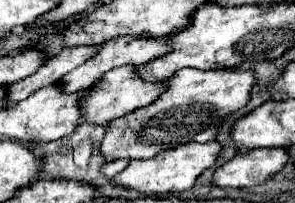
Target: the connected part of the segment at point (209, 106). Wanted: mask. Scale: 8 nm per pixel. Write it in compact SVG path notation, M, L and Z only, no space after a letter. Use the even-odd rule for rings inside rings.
M181 68L175 72L175 76L163 82L165 92L153 104L137 108L135 112L109 122L99 152L105 160L135 160L153 158L161 150L169 150L189 142L209 142L213 140L223 118L247 104L253 82L253 74L239 68L205 72L195 68Z

